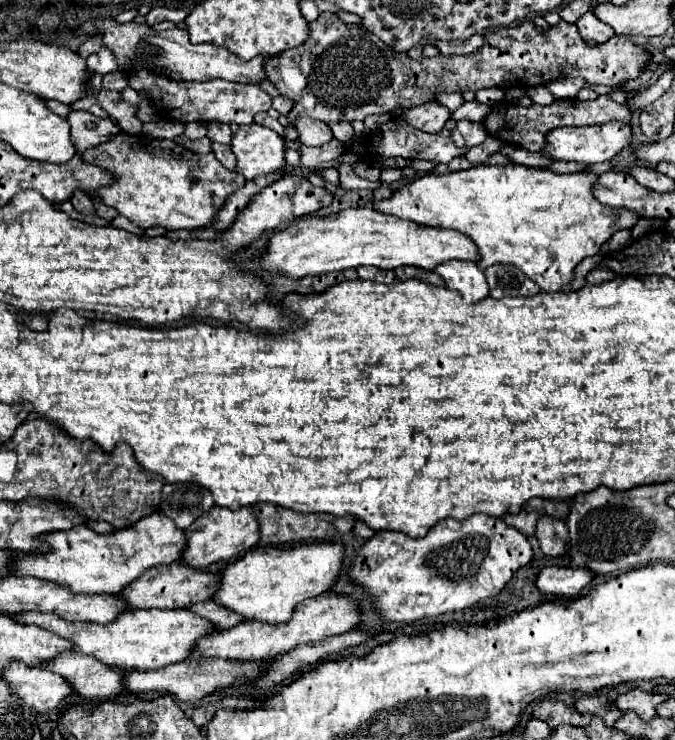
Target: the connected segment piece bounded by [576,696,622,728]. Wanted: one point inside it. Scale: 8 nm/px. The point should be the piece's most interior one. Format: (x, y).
(600, 705)

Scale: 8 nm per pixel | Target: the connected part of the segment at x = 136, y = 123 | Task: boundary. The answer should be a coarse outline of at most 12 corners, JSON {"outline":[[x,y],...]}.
{"outline":[[100,90],[96,100],[124,132],[140,134],[136,108],[118,92]]}

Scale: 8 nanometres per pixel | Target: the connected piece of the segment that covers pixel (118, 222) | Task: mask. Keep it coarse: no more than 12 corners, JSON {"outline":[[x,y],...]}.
{"outline":[[118,215],[110,225],[138,235],[144,229],[132,224],[126,217]]}

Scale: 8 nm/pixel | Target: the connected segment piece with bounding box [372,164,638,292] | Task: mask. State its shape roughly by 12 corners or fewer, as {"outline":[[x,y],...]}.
{"outline":[[424,174],[372,208],[458,230],[546,292],[638,214],[598,176]]}

